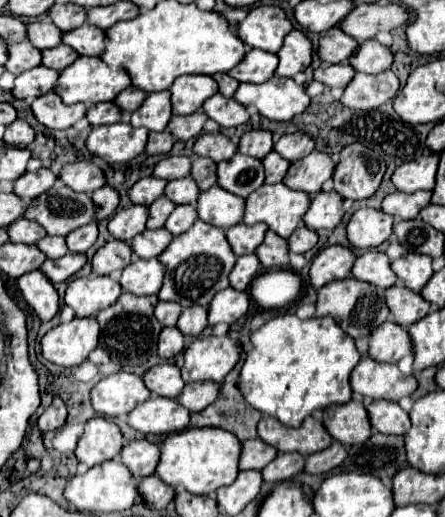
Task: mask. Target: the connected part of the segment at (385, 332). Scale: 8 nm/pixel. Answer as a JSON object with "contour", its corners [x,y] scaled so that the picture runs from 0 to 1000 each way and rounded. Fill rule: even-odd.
{"contour":[[[883,621],[861,625],[829,652],[829,687],[870,702],[892,702],[901,691],[928,687],[919,640],[901,629],[888,629]]]}

